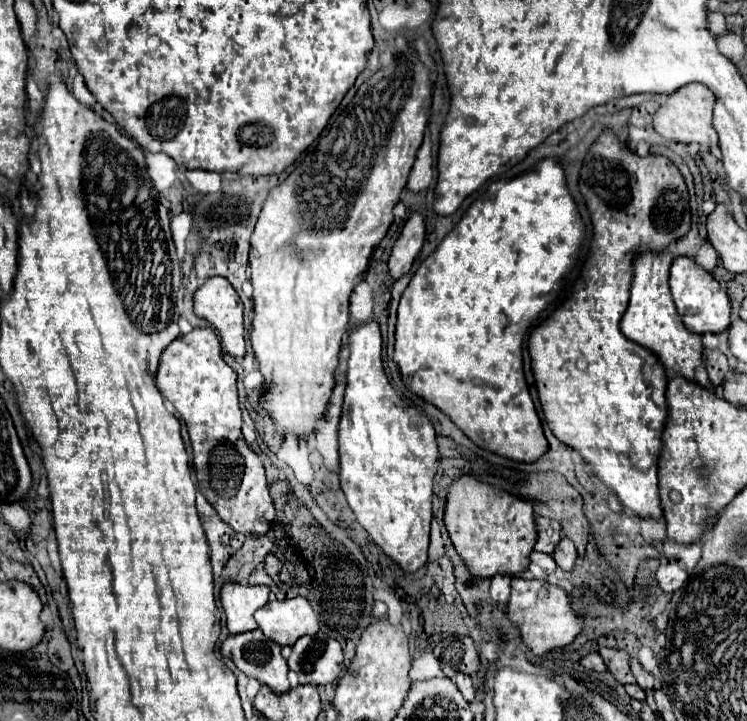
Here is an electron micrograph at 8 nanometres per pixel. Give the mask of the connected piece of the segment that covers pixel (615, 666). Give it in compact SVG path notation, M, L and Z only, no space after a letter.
M601 647L601 649L599 649L599 655L603 657L607 669L611 671L611 675L613 675L619 683L623 683L623 685L635 683L635 677L633 677L633 673L631 673L631 669L629 669L629 655L627 655L627 651Z

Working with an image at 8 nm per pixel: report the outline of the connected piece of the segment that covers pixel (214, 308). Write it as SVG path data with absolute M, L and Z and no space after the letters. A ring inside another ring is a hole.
M211 277L197 289L195 313L217 329L221 345L231 357L245 357L243 303L227 279Z

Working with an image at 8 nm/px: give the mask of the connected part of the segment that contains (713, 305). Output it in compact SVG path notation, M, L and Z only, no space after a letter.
M677 257L671 265L671 293L673 301L677 305L677 313L681 315L685 327L691 333L721 333L729 327L731 323L731 307L729 307L729 297L727 291L717 283L717 279L707 273L703 267L699 267L693 259L689 257Z

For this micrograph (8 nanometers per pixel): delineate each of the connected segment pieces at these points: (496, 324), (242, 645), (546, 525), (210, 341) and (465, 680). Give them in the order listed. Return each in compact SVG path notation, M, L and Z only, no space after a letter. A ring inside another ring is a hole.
M546 158L541 160L533 170L523 173L515 179L503 179L490 183L484 193L484 199L477 199L465 211L465 215L455 225L455 229L445 235L445 239L439 243L439 247L425 261L421 261L419 269L415 271L413 279L409 281L407 289L401 295L399 309L397 309L397 331L395 331L395 355L393 357L395 357L395 363L401 371L401 375L403 375L405 385L413 393L421 395L427 403L443 409L461 427L461 431L471 441L475 441L483 449L489 449L489 451L493 451L501 457L531 463L531 461L537 461L547 451L547 439L543 435L541 419L539 419L539 415L535 411L535 405L533 405L533 399L527 391L527 383L525 383L525 375L523 375L523 367L521 367L523 365L521 345L523 345L523 337L529 331L529 327L533 325L533 321L551 303L557 301L569 273L577 265L579 247L581 247L583 239L585 239L585 225L581 221L575 199L569 195L565 173L563 173L563 169L555 159Z
M255 629L255 631L249 631L249 633L239 633L239 635L229 635L223 645L221 645L221 653L225 657L229 657L245 675L257 679L259 683L271 687L271 691L275 693L285 693L291 689L289 685L289 679L287 679L287 673L289 673L289 667L287 667L287 659L281 655L281 645L267 639L263 635L263 631Z
M537 517L537 543L535 543L535 551L553 555L557 543L561 541L561 525L555 519L547 519L547 517Z
M197 327L171 341L159 359L155 385L161 395L173 403L187 425L193 467L205 499L235 531L265 535L275 521L275 507L269 497L265 467L243 439L237 375L221 359L221 345L215 331L211 327Z
M459 673L459 675L455 677L455 683L457 683L457 687L459 687L461 695L463 695L467 701L473 701L473 697L475 697L475 689L473 689L471 677L469 677L469 675L463 675L463 673Z

